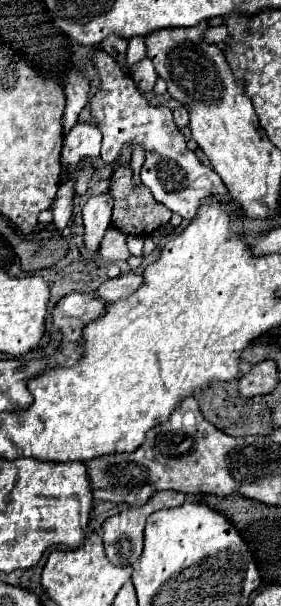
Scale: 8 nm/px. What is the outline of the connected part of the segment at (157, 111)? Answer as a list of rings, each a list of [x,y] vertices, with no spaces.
[[[96,52],[96,68],[102,80],[100,92],[90,100],[92,122],[102,130],[102,158],[114,162],[124,144],[144,144],[146,162],[142,166],[142,184],[150,188],[154,198],[164,204],[168,210],[180,214],[186,220],[196,218],[198,206],[208,196],[220,196],[224,202],[232,202],[224,182],[210,168],[204,166],[192,150],[186,146],[186,138],[176,128],[172,120],[172,110],[164,106],[150,106],[144,94],[136,88],[132,78],[126,78],[120,66],[106,52]]]

